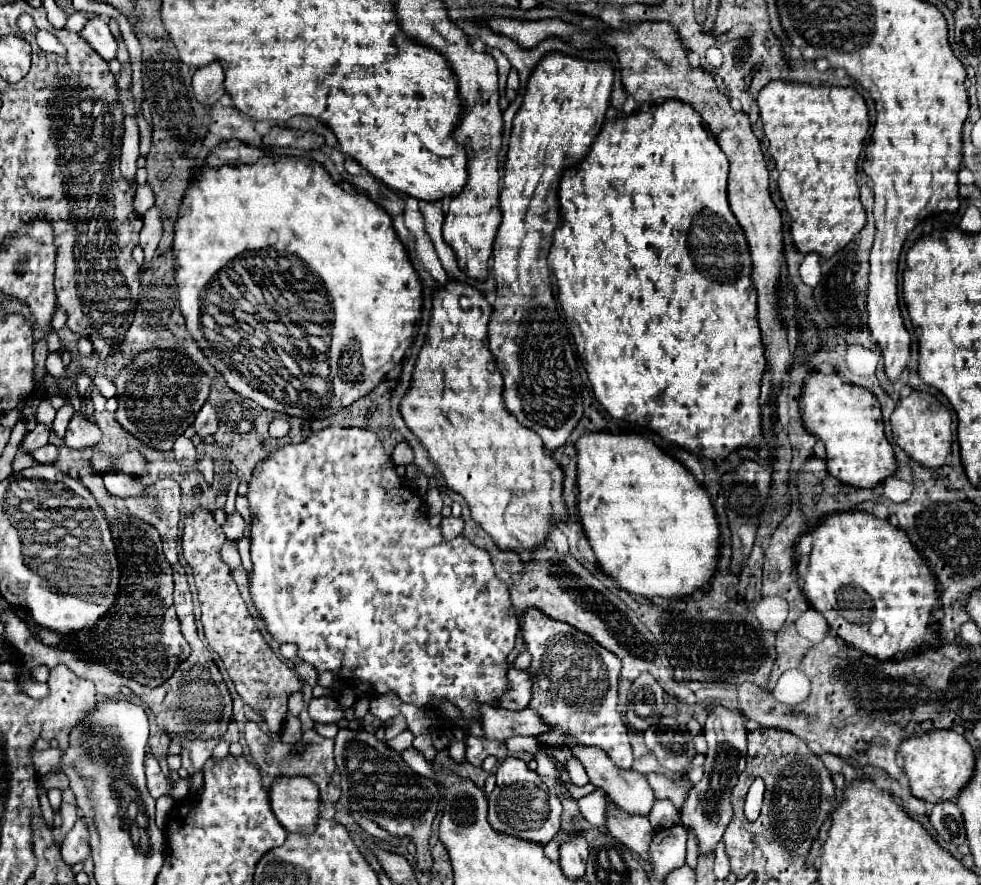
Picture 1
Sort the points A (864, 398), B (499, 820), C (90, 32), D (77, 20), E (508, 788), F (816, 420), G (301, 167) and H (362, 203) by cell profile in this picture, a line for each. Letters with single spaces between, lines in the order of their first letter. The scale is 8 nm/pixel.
A F
B E
C
D
G H

